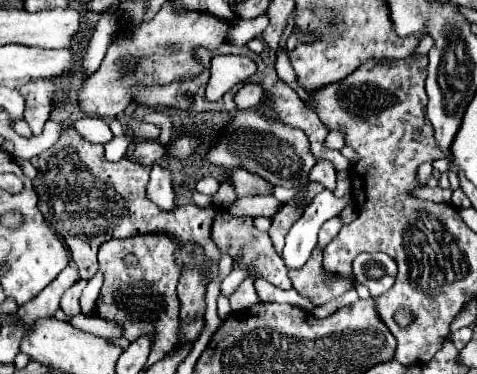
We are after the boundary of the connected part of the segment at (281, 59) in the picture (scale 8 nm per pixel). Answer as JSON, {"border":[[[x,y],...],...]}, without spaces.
{"border":[[[281,43],[280,48],[277,53],[276,63],[275,63],[275,70],[278,74],[278,77],[288,84],[294,91],[297,92],[298,96],[305,102],[312,101],[310,95],[305,93],[304,90],[298,85],[296,81],[296,75],[294,70],[290,64],[290,60],[288,57],[288,51],[285,48],[286,44]]]}

